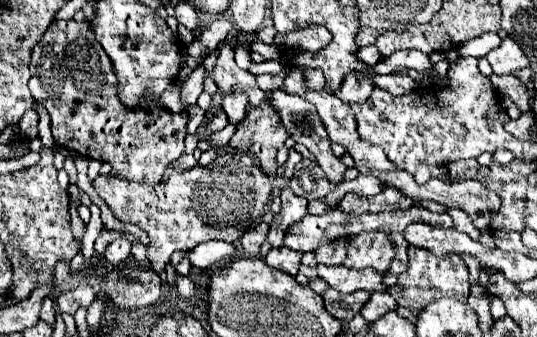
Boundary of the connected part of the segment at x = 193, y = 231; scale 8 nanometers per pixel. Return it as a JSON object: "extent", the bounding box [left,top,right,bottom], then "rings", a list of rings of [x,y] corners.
{"extent":[94,150,272,272],"rings":[[[232,150],[218,156],[210,166],[196,166],[188,172],[172,174],[158,186],[118,180],[116,176],[98,176],[94,190],[110,206],[114,216],[122,222],[136,224],[148,232],[152,244],[148,246],[148,260],[152,270],[164,272],[172,252],[192,250],[200,242],[226,240],[236,242],[240,234],[248,232],[260,222],[272,192],[270,178],[256,166],[254,158]]]}

